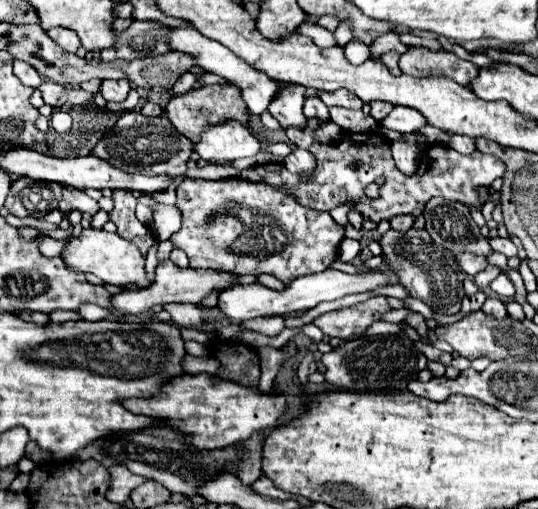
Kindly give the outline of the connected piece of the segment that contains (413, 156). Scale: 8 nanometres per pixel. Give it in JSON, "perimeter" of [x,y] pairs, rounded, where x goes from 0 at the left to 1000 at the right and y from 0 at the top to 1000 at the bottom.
{"perimeter":[[[760,261],[760,265],[753,265],[753,277],[730,277],[727,281],[730,316],[734,316],[738,332],[753,344],[768,344],[775,336],[775,324],[779,324],[783,293],[771,281],[775,269],[779,269],[775,261]]]}

